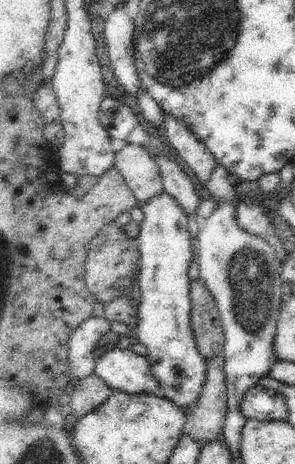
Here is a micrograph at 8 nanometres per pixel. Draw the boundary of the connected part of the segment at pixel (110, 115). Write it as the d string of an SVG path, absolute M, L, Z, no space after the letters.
M107 96L101 106L101 121L114 139L126 140L140 125L136 113L132 106Z

